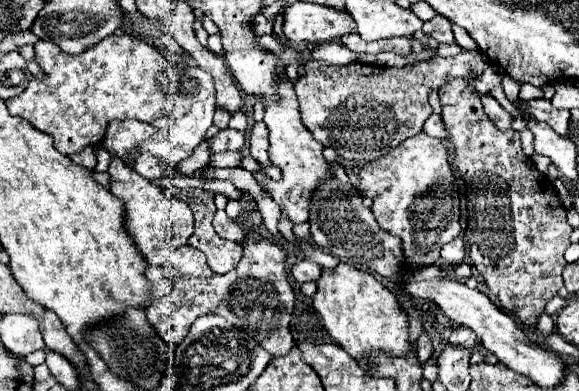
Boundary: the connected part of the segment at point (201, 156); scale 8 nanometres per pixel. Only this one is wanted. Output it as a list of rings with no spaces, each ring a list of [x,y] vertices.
[[[203,142],[201,148],[197,148],[191,158],[183,160],[183,164],[189,164],[189,176],[193,176],[193,172],[201,170],[203,166],[207,166],[209,164],[209,156],[211,154],[209,154],[209,148],[207,148],[207,142]]]

